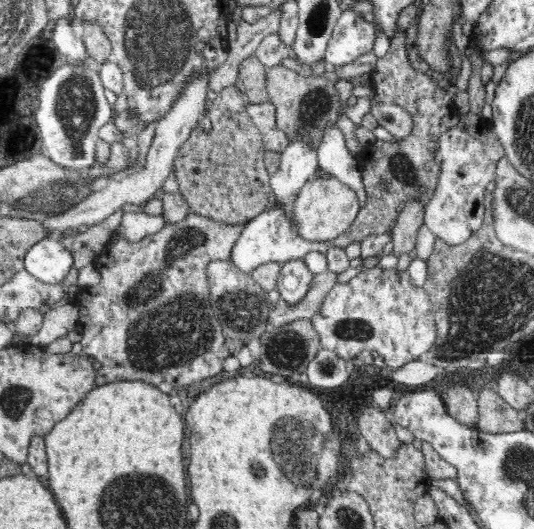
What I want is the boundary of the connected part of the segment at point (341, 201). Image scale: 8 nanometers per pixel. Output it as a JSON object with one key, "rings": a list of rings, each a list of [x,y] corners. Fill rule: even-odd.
{"rings":[[[319,175],[319,179],[309,181],[294,200],[293,220],[299,236],[306,241],[324,241],[330,244],[337,236],[343,235],[355,223],[359,215],[357,194],[333,175]]]}

